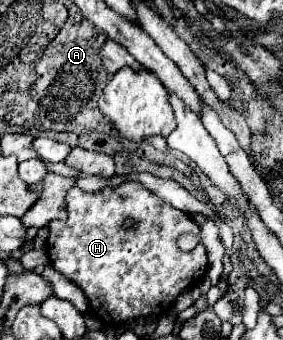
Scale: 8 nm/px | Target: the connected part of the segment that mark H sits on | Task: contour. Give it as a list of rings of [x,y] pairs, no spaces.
[[[130,181],[116,189],[104,189],[100,193],[86,193],[78,187],[66,195],[68,217],[64,221],[50,221],[48,257],[52,267],[74,281],[86,295],[90,309],[106,323],[124,323],[138,317],[154,317],[166,313],[174,299],[196,281],[200,281],[208,269],[208,257],[204,245],[196,245],[184,253],[178,249],[176,239],[184,233],[200,233],[200,227],[188,213],[168,205],[142,183]]]

